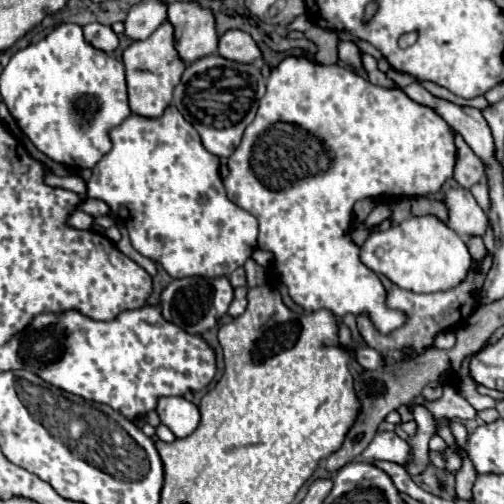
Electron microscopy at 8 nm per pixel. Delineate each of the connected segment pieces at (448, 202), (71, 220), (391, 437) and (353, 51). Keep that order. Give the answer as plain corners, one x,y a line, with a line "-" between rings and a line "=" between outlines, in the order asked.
452,187
444,193
444,205
448,207
448,227
456,231
460,237
484,235
486,231
486,215
478,207
476,199
468,189
=
74,211
66,217
66,225
74,227
74,229
92,229
92,217
88,213
=
384,431
376,433
372,443
360,453
362,461
372,461
372,459
382,459
382,461
392,461
398,465
406,465
406,457
410,455
410,447
404,439
400,439
394,431
=
340,41
340,43
338,43
338,57
340,57
340,61
352,65
354,69
362,65
362,61
360,61
360,51
358,51
358,47
356,47
352,41

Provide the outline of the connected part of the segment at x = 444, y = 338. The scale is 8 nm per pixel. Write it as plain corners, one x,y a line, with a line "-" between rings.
444,331
444,333
440,333
434,340
434,348
438,349
451,349
456,343
456,335
453,331

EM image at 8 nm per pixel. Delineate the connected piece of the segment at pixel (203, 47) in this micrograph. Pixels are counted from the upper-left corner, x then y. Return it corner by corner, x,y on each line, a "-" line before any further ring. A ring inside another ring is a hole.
176,1
168,7
168,21
176,29
176,49
186,63
216,53
218,33
212,9
196,1

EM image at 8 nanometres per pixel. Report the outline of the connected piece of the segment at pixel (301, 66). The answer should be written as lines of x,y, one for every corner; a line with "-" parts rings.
306,57
280,61
272,69
266,87
256,119
248,125
242,143
228,159
230,175
224,187
230,201
258,219
258,247
274,255
269,274
288,287
292,301
306,313
328,309
338,319
346,313
368,313
380,333
402,327
406,315
386,307
386,289
378,275
362,265
360,248
348,235
352,207
364,197
416,197
438,191
454,175
456,165
450,127
432,109
410,101
400,87
372,85
356,71
340,65
326,67

